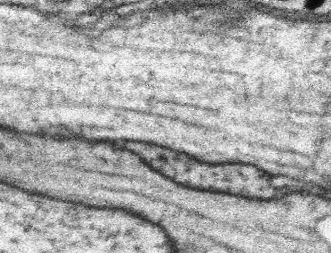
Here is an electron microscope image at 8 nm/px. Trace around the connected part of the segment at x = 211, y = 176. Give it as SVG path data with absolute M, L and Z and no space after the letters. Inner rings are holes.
M124 142L124 148L134 154L138 152L138 156L148 166L152 166L156 172L162 172L164 176L172 178L174 182L190 186L190 188L236 194L236 196L244 196L244 198L260 198L260 200L270 200L276 194L276 188L270 186L270 174L266 174L264 170L258 170L256 166L250 166L250 164L216 164L214 166L214 164L206 164L206 162L188 158L182 152L168 150L162 146L152 146L146 142Z

